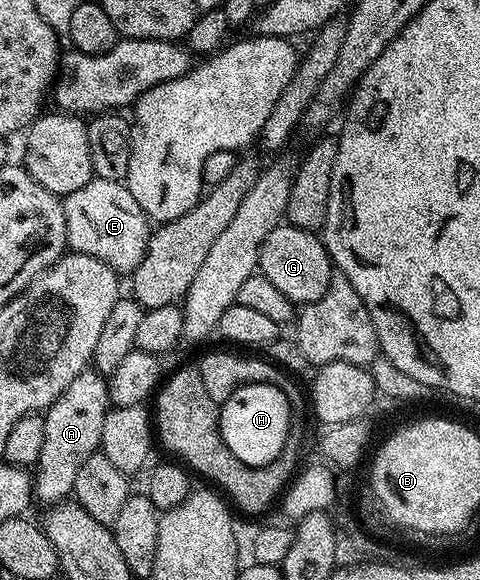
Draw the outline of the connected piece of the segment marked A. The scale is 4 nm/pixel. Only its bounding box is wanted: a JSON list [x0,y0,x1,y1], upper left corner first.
[33,367,109,507]

